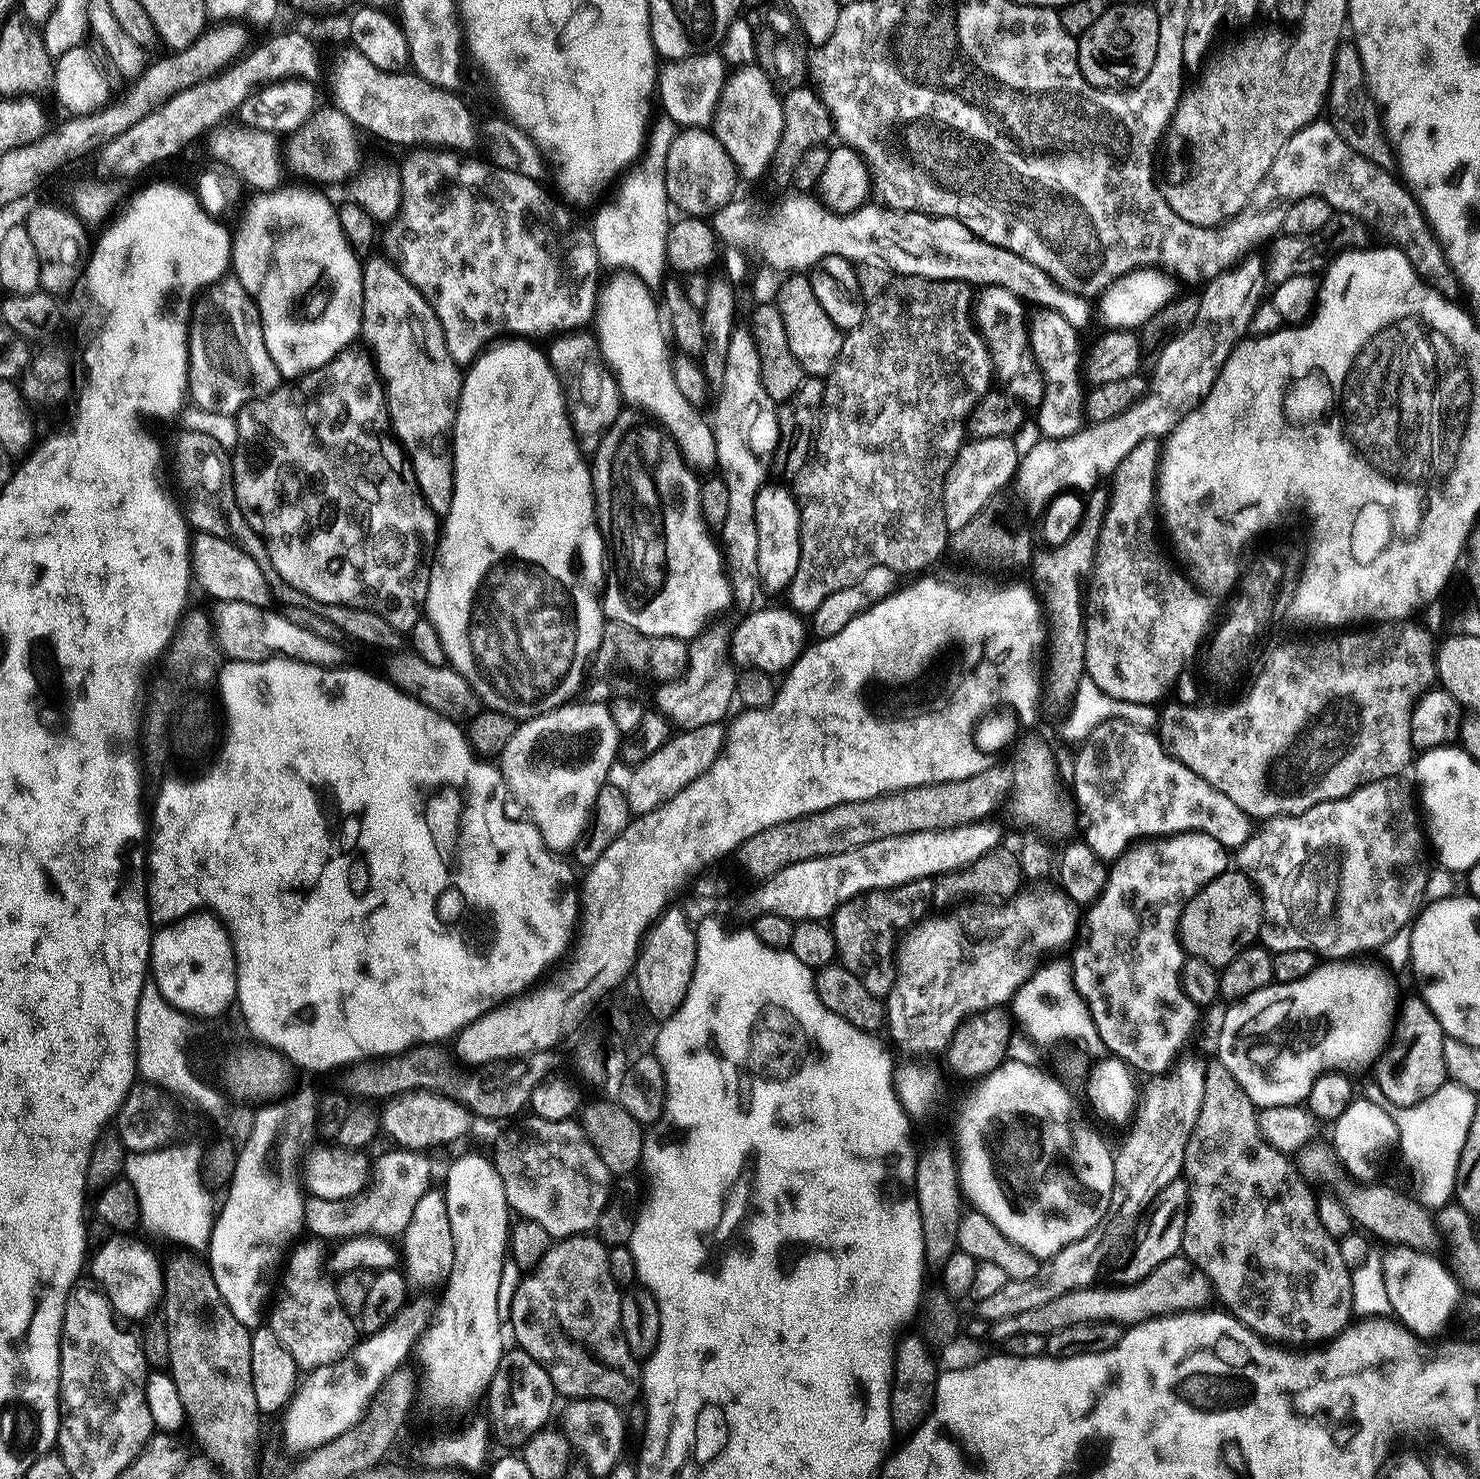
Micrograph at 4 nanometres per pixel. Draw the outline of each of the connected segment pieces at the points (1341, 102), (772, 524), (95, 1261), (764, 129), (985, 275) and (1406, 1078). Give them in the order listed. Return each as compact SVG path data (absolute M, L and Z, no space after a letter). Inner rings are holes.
M1341 42L1336 47L1336 57L1332 63L1332 77L1328 87L1326 112L1332 116L1331 123L1336 125L1338 134L1355 152L1370 158L1379 168L1391 169L1394 164L1392 145L1382 131L1382 116L1375 100L1370 98L1364 79L1362 58L1355 43Z
M766 482L758 490L756 525L758 526L758 574L765 589L785 589L797 576L800 556L800 506L793 489L784 484Z
M112 1236L93 1256L91 1253L90 1268L91 1264L92 1276L97 1280L93 1281L125 1321L140 1322L151 1313L148 1311L156 1304L156 1288L162 1287L164 1280L160 1277L160 1264L155 1254L142 1241L132 1236Z
M753 62L737 67L732 74L732 80L730 76L726 84L727 91L716 105L714 131L724 143L737 173L743 179L745 176L748 180L756 180L769 171L775 159L778 138L782 134L784 106L772 90L769 73L763 72L759 64Z
M953 232L951 241L942 244L942 250L956 258L956 270L952 272L953 279L980 288L990 284L998 285L1010 290L1027 305L1060 311L1060 306L1054 302L1059 285L1054 283L1041 267L1034 266L1020 253L1005 245L996 246L990 243L992 242L976 236L964 238L961 234Z
M1423 998L1415 999L1408 1000L1405 1004L1403 1001L1399 1005L1398 1015L1394 1021L1394 1031L1374 1065L1376 1080L1380 1083L1381 1094L1379 1095L1389 1105L1396 1104L1395 1106L1400 1108L1408 1108L1411 1104L1424 1100L1448 1080L1444 1057L1446 1037L1442 1026L1427 1002Z

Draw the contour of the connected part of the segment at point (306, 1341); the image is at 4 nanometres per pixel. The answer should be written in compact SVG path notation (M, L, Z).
M304 1240L288 1256L284 1277L280 1280L280 1297L272 1308L272 1333L301 1363L314 1363L336 1356L357 1343L353 1313L345 1308L334 1280L324 1273L326 1252L316 1240Z

